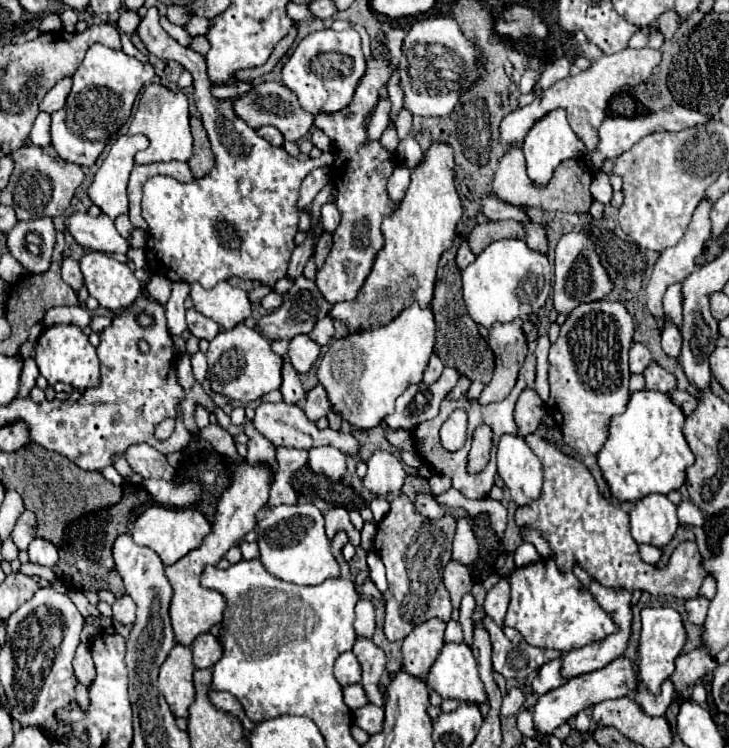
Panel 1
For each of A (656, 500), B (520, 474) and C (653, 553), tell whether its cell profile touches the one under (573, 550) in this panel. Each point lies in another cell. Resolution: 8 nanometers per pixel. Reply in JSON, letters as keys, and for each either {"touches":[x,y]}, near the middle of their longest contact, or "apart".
{"A":{"touches":[630,530]},"B":{"touches":[542,473]},"C":{"touches":[642,558]}}

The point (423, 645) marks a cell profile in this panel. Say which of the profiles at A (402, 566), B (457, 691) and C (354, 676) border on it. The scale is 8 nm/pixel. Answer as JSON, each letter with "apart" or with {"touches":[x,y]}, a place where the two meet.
{"A":{"touches":[421,623]},"B":{"touches":[434,660]},"C":"apart"}

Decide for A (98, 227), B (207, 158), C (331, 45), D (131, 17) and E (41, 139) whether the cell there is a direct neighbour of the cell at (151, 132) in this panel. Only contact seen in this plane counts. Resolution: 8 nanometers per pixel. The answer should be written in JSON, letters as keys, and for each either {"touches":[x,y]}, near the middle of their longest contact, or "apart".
{"A":"apart","B":{"touches":[192,138]},"C":"apart","D":"apart","E":"apart"}

